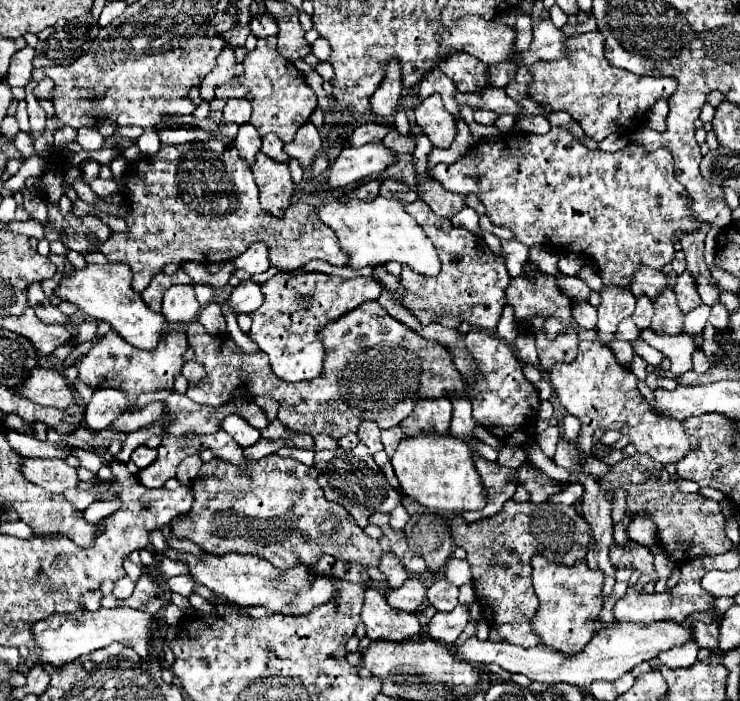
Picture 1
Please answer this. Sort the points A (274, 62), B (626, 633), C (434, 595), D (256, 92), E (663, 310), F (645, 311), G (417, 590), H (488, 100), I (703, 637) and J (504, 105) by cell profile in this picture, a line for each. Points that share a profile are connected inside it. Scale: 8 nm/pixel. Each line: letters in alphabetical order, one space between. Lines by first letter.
A D
B
C
E
F
G
H J
I

